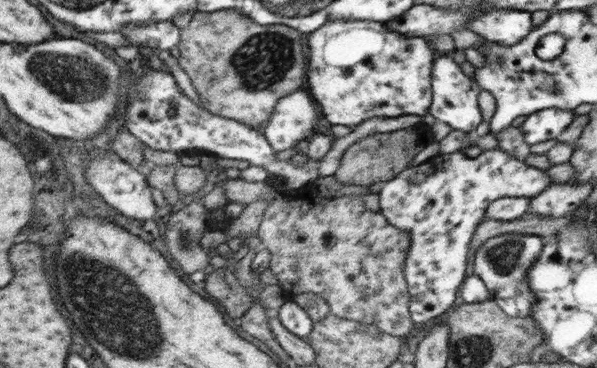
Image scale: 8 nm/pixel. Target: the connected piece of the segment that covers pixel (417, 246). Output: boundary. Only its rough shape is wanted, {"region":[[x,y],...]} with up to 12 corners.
{"region":[[500,148],[435,155],[383,183],[380,212],[413,241],[416,326],[466,279],[494,202],[554,183]]}

